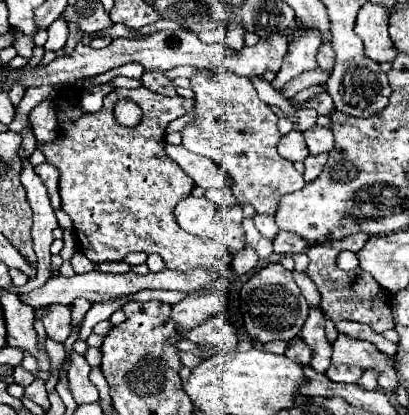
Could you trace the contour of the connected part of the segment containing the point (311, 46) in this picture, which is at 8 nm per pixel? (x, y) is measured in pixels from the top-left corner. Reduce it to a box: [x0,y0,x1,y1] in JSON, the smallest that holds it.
[273,27,321,89]

